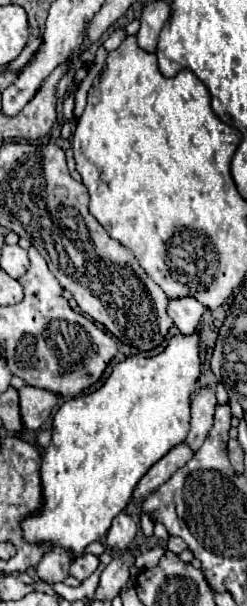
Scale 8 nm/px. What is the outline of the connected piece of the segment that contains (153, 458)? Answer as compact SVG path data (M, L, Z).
M198 329L192 335L176 333L160 355L126 357L112 367L110 377L100 389L68 399L58 407L52 421L52 441L44 451L40 469L44 505L40 513L22 521L26 541L52 541L54 547L68 547L76 557L80 557L84 555L86 545L108 533L112 519L126 509L142 475L188 435L190 397L196 391L196 381L200 377L200 349L202 341Z

